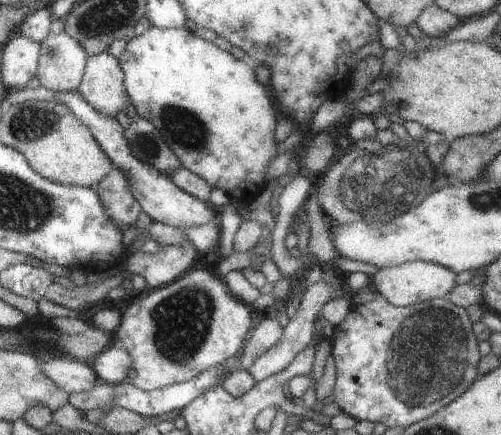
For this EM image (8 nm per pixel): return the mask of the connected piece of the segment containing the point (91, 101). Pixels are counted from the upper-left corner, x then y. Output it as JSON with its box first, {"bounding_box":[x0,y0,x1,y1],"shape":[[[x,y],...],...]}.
{"bounding_box":[75,52,129,117],"shape":[[[106,52],[87,58],[82,78],[75,90],[90,107],[109,117],[124,112],[129,102],[117,58]]]}

